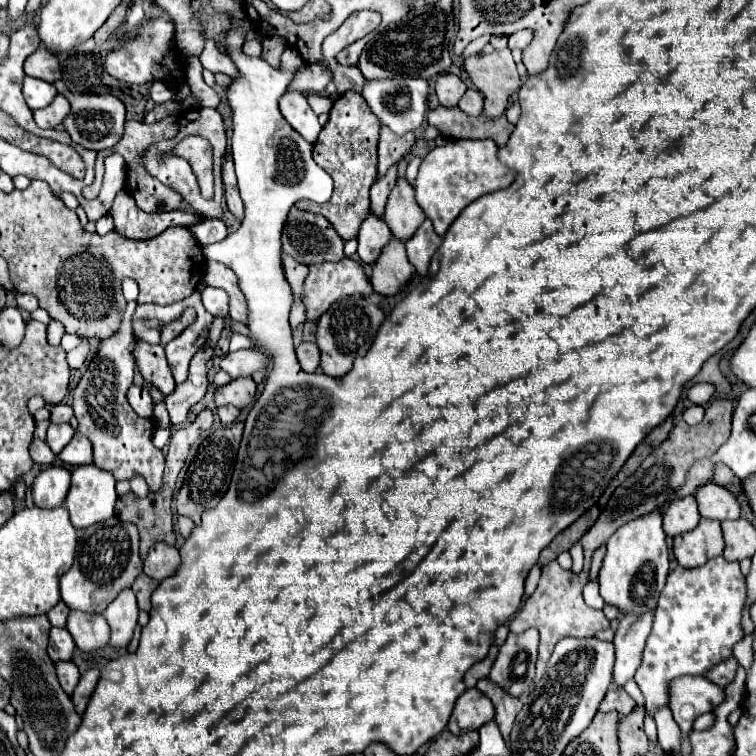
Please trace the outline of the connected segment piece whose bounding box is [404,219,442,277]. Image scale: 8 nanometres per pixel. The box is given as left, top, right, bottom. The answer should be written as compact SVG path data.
M426 219L426 221L418 227L418 231L414 233L414 237L412 237L410 241L406 241L404 245L406 245L406 251L408 251L408 259L410 259L410 263L416 267L418 275L420 275L420 277L426 277L430 259L432 259L432 255L436 253L436 249L442 245L442 237L434 233L432 221Z

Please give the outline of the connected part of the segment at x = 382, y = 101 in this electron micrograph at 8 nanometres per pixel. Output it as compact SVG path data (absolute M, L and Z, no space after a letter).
M378 79L366 81L362 89L362 97L368 103L370 111L380 119L382 125L390 127L396 135L404 135L408 131L416 131L426 119L426 99L428 99L428 81L424 79Z

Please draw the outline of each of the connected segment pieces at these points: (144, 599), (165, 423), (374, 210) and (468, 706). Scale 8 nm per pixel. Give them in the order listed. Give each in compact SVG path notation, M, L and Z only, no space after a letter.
M144 573L134 581L132 591L134 591L134 595L136 595L136 599L138 599L138 607L140 607L142 611L150 611L150 595L152 595L152 591L154 591L158 585L160 585L160 583L156 583L154 579L150 579L150 577L144 575Z
M160 401L156 407L154 407L154 415L152 419L156 421L158 427L170 427L170 421L168 421L168 411L166 411L166 405L164 401Z
M396 165L384 177L380 177L370 189L370 213L372 215L376 215L376 217L384 215L384 205L386 205L386 199L392 191L394 183L396 183Z
M468 689L462 693L454 705L452 717L448 721L448 729L452 733L464 731L478 731L484 723L494 719L494 705L478 693L478 689Z

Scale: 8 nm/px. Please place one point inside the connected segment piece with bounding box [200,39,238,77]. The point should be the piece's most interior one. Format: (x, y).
(216, 62)

